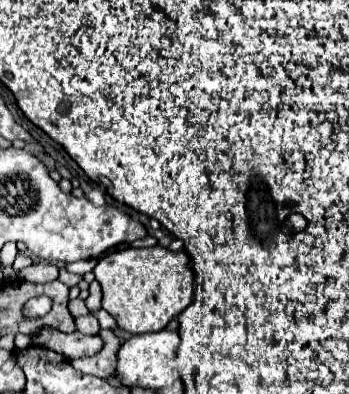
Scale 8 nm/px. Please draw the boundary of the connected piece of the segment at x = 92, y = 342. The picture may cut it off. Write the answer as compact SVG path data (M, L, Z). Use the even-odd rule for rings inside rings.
M44 329L44 333L30 335L32 345L56 349L56 353L66 359L80 359L94 355L102 349L102 339L98 335L82 335L82 333L56 333L56 329Z

